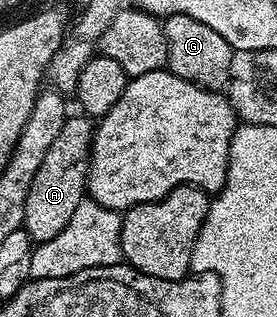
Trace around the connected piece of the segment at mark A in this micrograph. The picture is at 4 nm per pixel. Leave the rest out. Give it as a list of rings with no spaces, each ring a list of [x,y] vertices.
[[[84,114],[70,115],[63,122],[63,130],[51,150],[47,150],[35,178],[31,178],[31,190],[27,190],[27,206],[23,210],[23,232],[37,244],[55,238],[70,221],[81,200],[86,199],[89,183],[89,151],[93,148],[94,121]]]

